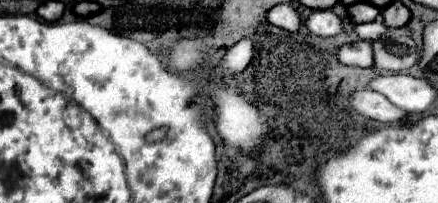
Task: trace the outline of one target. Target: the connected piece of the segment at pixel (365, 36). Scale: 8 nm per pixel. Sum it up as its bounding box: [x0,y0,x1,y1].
[355,18,389,42]

